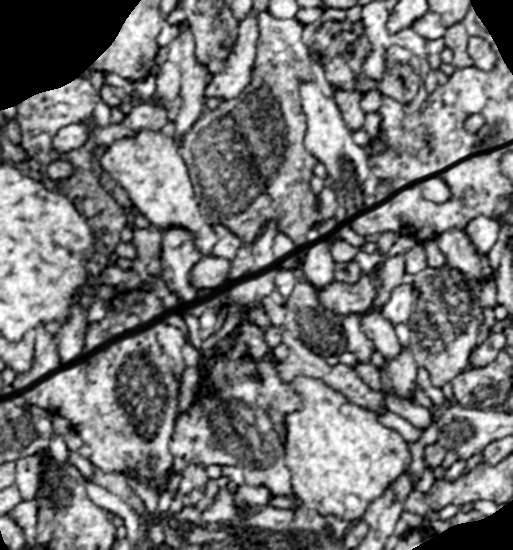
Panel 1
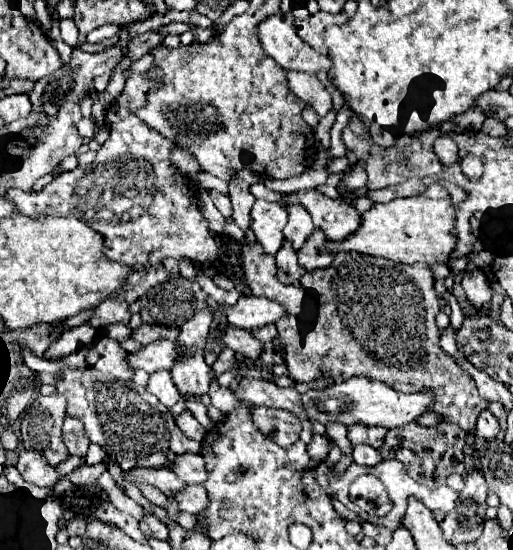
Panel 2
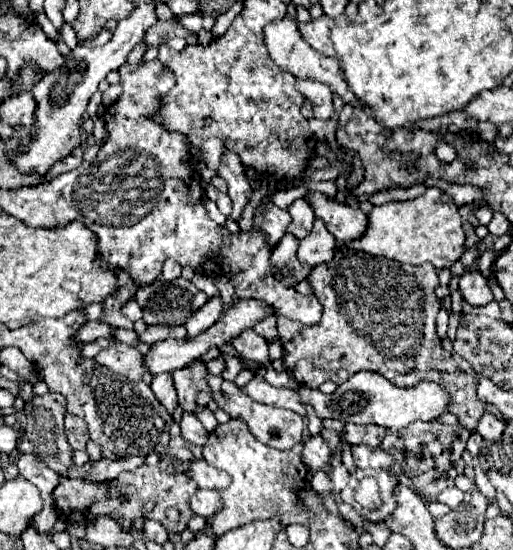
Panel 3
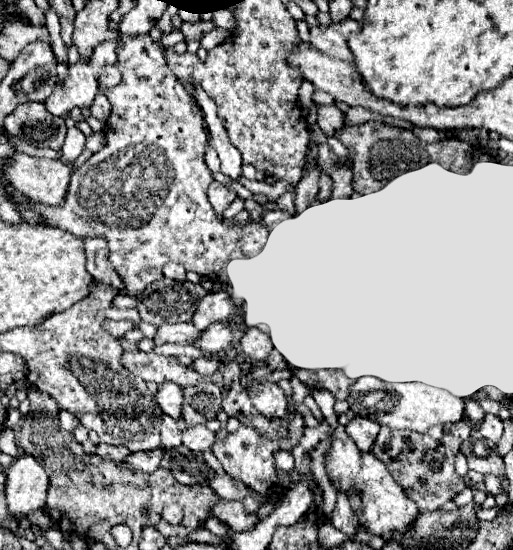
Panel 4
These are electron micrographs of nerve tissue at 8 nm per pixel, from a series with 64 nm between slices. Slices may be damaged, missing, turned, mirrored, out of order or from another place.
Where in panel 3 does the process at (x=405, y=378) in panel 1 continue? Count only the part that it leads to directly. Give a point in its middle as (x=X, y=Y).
(x=125, y=360)

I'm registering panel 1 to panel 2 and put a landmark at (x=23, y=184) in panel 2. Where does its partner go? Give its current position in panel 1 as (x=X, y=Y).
(x=281, y=519)

